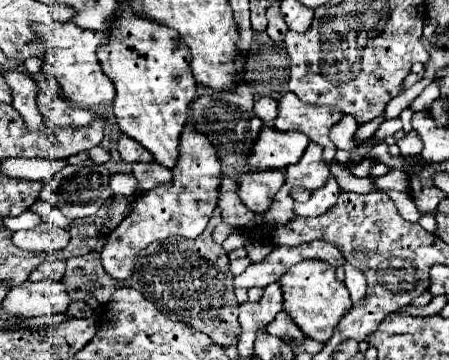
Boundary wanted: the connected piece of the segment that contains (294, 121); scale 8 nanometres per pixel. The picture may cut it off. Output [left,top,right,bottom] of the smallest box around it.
[273,92,343,161]

